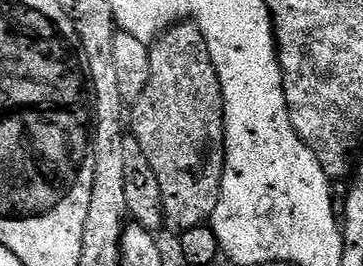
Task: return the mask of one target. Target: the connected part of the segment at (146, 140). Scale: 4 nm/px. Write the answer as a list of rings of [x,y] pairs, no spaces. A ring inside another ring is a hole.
[[[171,25],[150,45],[148,83],[140,99],[133,102],[128,125],[132,135],[138,140],[142,156],[148,159],[148,163],[152,163],[152,171],[156,171],[156,183],[160,183],[165,228],[175,229],[175,234],[181,235],[192,227],[207,224],[210,216],[216,211],[216,203],[220,203],[220,187],[226,166],[226,124],[218,72],[212,63],[208,43],[197,25]]]

